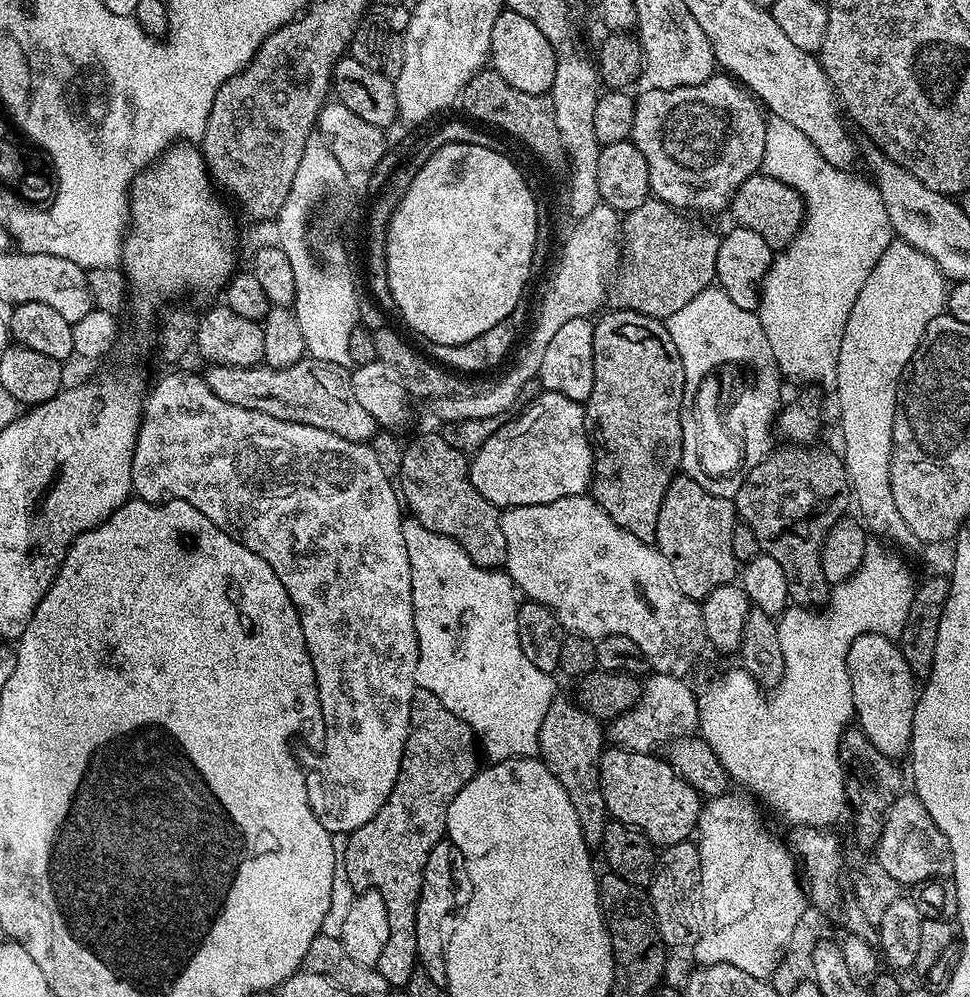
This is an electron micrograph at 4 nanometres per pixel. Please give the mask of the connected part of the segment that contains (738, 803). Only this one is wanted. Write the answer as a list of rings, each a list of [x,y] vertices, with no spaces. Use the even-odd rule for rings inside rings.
[[[733,794],[722,796],[713,796],[700,809],[700,817],[696,823],[694,833],[698,841],[700,850],[700,861],[702,862],[702,910],[704,911],[704,929],[700,931],[700,937],[695,942],[694,951],[696,951],[697,965],[705,964],[729,964],[738,970],[746,970],[746,974],[754,974],[754,978],[759,980],[771,981],[775,968],[784,956],[785,949],[790,942],[791,934],[795,928],[801,927],[804,911],[810,908],[810,901],[806,895],[805,885],[796,877],[796,864],[793,853],[784,849],[784,844],[780,840],[775,840],[768,832],[760,829],[760,820],[756,817],[756,812],[744,800],[739,800]]]

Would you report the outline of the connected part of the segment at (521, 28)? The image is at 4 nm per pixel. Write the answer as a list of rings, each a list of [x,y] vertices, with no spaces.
[[[507,10],[501,11],[498,22],[494,22],[492,35],[492,55],[490,57],[491,71],[497,72],[514,90],[522,90],[522,94],[538,94],[543,96],[551,93],[554,82],[554,70],[558,59],[557,49],[530,22],[522,18],[522,14],[514,14]]]

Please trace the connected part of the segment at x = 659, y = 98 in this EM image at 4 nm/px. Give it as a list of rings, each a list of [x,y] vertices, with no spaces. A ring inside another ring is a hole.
[[[713,74],[705,84],[698,86],[645,87],[643,91],[641,96],[635,97],[630,139],[648,168],[651,195],[676,210],[697,208],[700,212],[720,212],[724,208],[725,211],[738,186],[761,171],[767,128],[761,105],[728,74]]]

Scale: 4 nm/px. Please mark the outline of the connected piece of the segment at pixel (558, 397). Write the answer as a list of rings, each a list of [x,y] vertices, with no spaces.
[[[541,391],[527,405],[521,416],[505,419],[500,428],[471,457],[468,473],[474,482],[474,490],[486,498],[498,510],[538,506],[546,502],[558,502],[558,498],[582,496],[589,491],[594,471],[592,441],[586,427],[586,408],[579,400],[571,400],[557,392]]]

